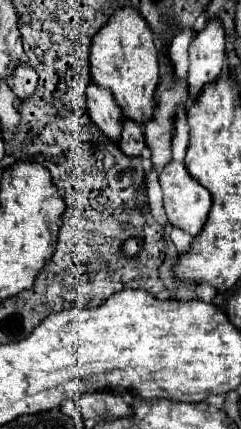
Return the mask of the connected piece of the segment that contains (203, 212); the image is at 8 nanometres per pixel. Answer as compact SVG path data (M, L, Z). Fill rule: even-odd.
M170 160L160 174L162 184L163 207L168 222L176 228L182 228L196 236L210 212L210 192L194 180L182 162Z

